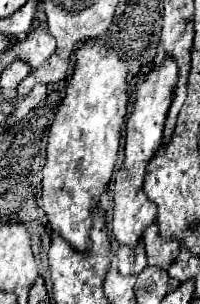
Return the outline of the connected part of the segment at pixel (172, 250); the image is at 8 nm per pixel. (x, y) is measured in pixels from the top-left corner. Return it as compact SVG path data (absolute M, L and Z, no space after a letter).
M156 225L146 229L146 233L142 235L142 241L146 245L148 265L158 267L158 269L168 269L180 253L180 245L174 245L174 241L162 241Z

